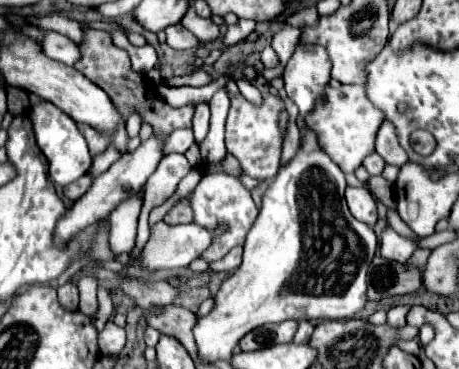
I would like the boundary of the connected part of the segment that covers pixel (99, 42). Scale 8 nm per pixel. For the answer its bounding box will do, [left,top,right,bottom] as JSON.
[75,30,193,134]

